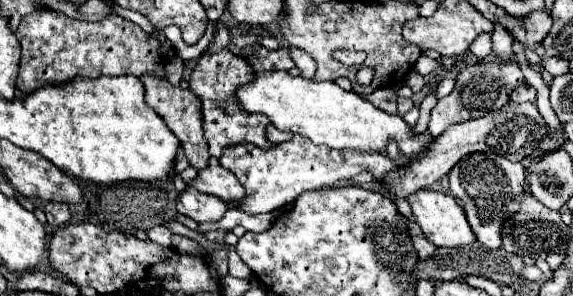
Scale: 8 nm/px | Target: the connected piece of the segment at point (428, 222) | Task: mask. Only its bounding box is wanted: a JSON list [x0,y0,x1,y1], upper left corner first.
[409,190,475,248]

